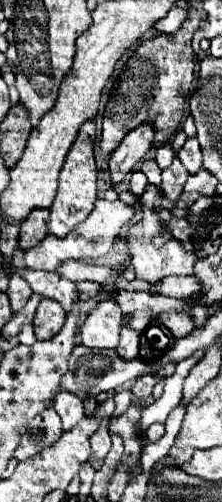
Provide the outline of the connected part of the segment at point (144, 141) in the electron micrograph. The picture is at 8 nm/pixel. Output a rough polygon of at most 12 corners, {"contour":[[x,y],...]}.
{"contour":[[144,123],[130,131],[110,155],[112,185],[144,159],[154,129]]}

